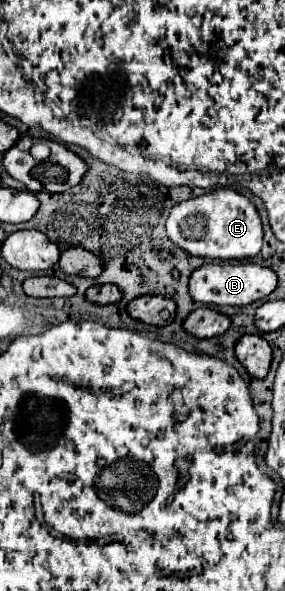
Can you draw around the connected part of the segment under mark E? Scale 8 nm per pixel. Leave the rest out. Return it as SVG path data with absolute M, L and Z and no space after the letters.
M230 188L206 192L202 196L178 202L170 210L166 232L168 238L184 252L218 262L254 258L262 248L262 220L254 204Z

